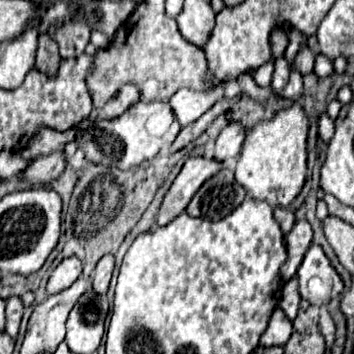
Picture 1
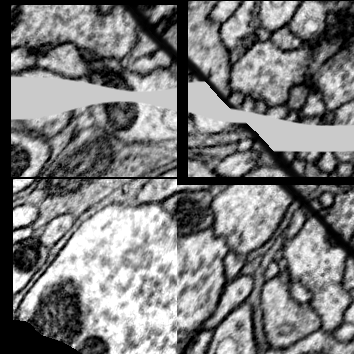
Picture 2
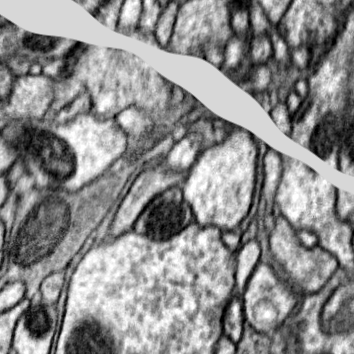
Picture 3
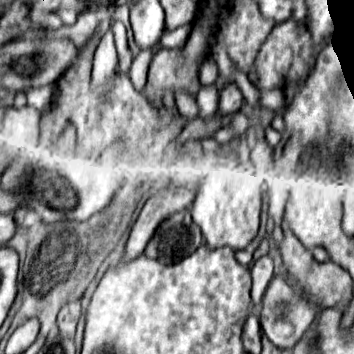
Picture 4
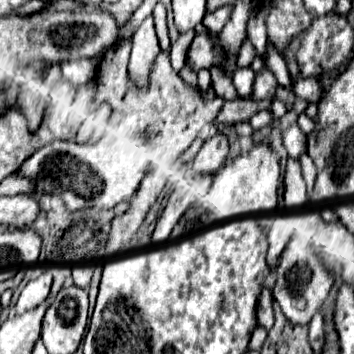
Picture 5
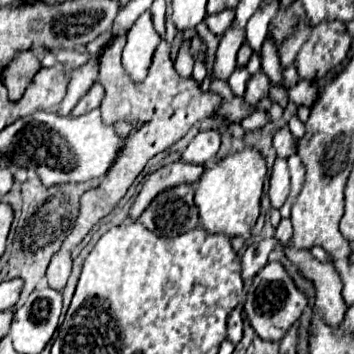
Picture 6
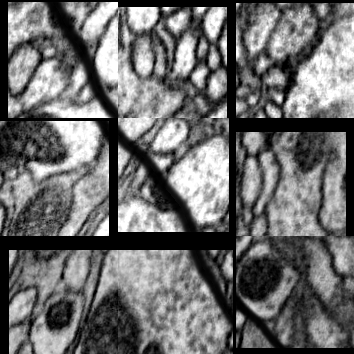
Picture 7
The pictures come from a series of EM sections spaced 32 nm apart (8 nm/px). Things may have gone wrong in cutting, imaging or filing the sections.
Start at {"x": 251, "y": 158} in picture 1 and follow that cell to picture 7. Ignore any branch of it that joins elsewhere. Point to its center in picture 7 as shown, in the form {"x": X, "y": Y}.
{"x": 199, "y": 187}

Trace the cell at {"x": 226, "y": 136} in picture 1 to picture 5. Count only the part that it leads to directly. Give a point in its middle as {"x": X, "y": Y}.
{"x": 214, "y": 154}

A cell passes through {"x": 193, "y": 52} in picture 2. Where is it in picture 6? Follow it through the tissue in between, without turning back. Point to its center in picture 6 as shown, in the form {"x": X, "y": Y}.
{"x": 162, "y": 109}

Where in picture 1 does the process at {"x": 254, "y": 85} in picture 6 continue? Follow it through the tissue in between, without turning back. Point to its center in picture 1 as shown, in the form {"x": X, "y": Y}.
{"x": 305, "y": 62}

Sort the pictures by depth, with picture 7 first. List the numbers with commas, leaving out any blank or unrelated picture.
7, 6, 5, 4, 3, 2, 1

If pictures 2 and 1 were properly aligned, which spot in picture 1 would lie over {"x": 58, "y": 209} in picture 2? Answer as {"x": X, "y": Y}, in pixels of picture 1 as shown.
{"x": 96, "y": 252}

